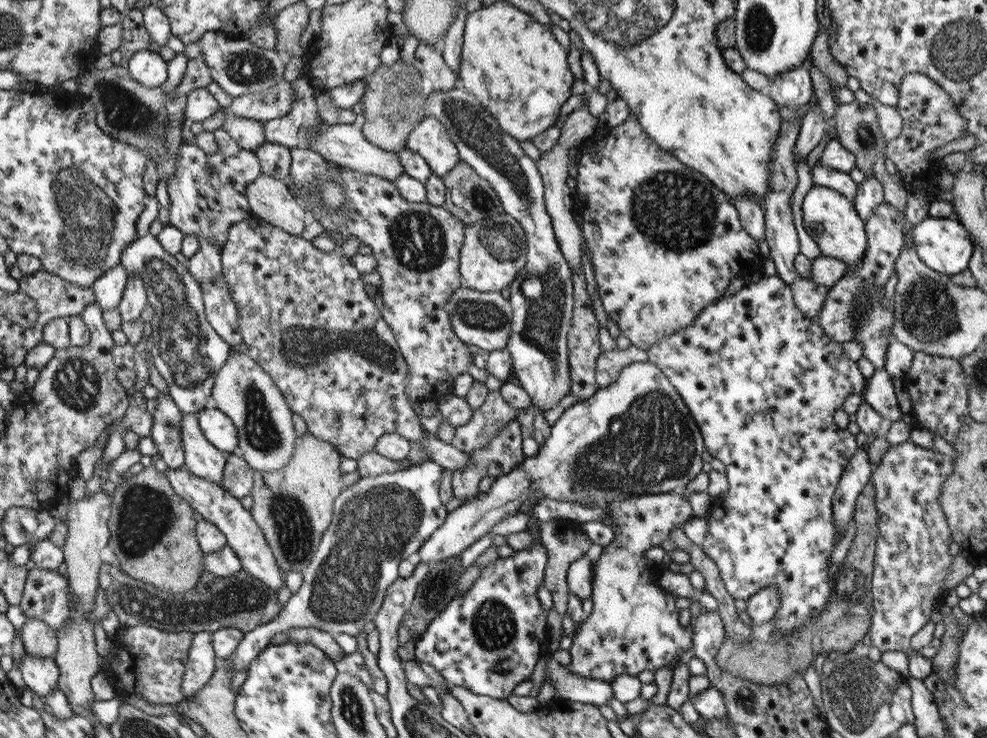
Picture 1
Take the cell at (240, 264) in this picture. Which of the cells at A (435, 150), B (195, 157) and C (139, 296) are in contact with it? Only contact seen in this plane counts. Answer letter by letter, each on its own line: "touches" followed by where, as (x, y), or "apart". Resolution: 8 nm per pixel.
A: apart
B: touches (229, 227)
C: apart

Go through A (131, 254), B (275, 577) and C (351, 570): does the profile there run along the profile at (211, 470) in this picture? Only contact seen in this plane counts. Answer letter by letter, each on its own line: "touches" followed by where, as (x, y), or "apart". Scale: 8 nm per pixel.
A: touches (188, 413)
B: touches (201, 476)
C: apart

